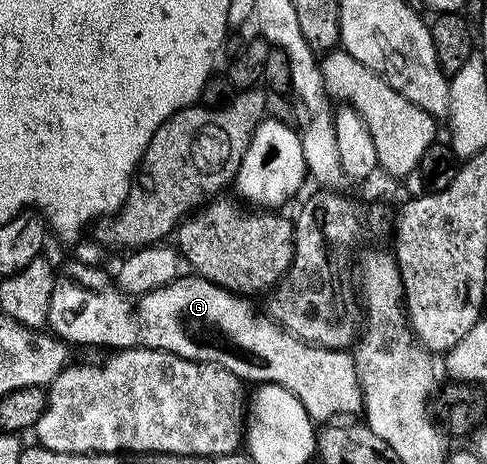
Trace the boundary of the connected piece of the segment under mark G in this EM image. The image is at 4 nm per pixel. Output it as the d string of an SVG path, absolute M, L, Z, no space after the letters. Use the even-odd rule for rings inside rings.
M68 263L64 271L68 274L68 284L57 282L47 326L58 326L60 311L64 311L69 319L67 338L73 344L168 351L194 362L212 363L252 385L277 383L297 395L316 421L352 417L361 410L359 379L353 356L347 350L304 342L267 314L259 315L247 298L232 294L210 280L195 273L185 274L143 296L139 311L132 304L133 296L121 292L106 272L84 263Z

